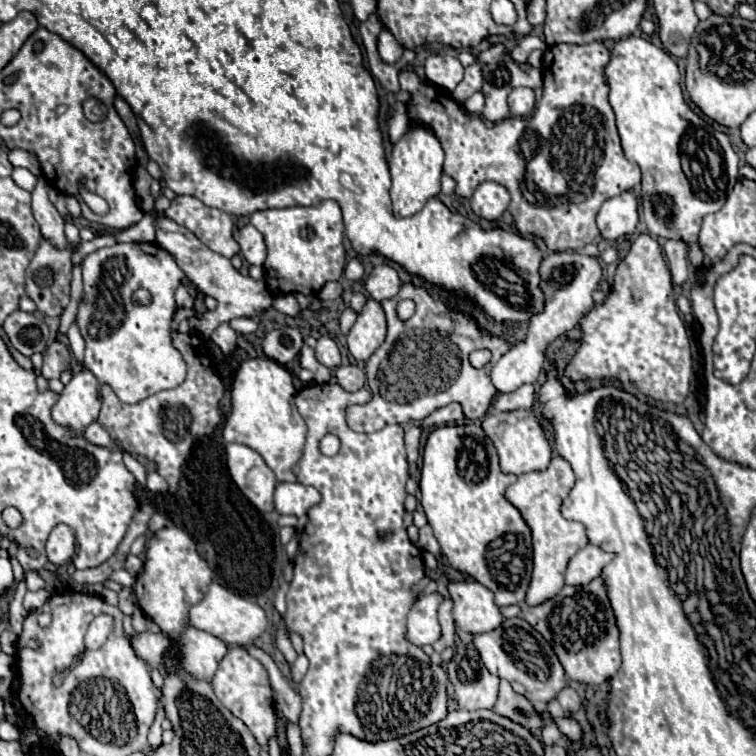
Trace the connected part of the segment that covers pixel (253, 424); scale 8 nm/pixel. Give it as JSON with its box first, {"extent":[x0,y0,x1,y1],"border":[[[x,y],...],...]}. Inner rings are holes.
{"extent":[224,357,305,481],"border":[[[268,357],[244,359],[234,373],[230,389],[232,407],[224,423],[224,441],[242,443],[258,451],[278,481],[296,481],[292,467],[300,459],[304,447],[305,422],[295,411],[290,413],[290,399],[294,393],[292,375],[284,365],[274,363]]]}

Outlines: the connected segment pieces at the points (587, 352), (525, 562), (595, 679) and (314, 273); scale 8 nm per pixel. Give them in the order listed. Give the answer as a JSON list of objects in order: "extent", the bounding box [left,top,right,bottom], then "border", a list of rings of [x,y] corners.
[{"extent":[566,235,693,405],"border":[[[640,235],[632,243],[628,255],[620,261],[616,269],[610,297],[606,299],[604,305],[596,307],[582,319],[582,345],[576,351],[570,365],[566,367],[566,375],[572,381],[598,379],[598,377],[632,381],[644,395],[664,403],[678,405],[686,399],[693,375],[689,336],[686,335],[682,317],[676,311],[670,269],[666,267],[662,247],[654,237]]]},{"extent":[420,425,532,607],"border":[[[480,425],[438,427],[430,433],[424,447],[424,465],[420,473],[420,503],[434,531],[434,537],[438,539],[442,553],[446,555],[450,565],[488,587],[494,593],[494,601],[498,607],[524,603],[532,575],[530,529],[520,517],[518,509],[504,499],[506,487],[510,487],[510,483],[514,481],[514,475],[506,475],[500,471],[496,449],[482,433]]]},{"extent":[520,577,620,685],"border":[[[600,577],[586,587],[564,585],[556,597],[534,607],[524,603],[520,609],[520,617],[526,619],[554,647],[568,679],[584,685],[600,685],[620,669],[618,629],[604,581]]]},{"extent":[250,201,346,297],"border":[[[322,201],[318,207],[266,209],[250,215],[250,223],[264,235],[268,257],[264,261],[266,285],[274,297],[294,291],[314,297],[328,281],[338,281],[346,267],[342,245],[344,223],[336,201]]]}]

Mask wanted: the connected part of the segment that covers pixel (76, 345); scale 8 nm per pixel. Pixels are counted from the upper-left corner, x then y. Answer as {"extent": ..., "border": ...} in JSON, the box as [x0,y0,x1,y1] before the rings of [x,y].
{"extent":[68,325,84,363],"border":[[[72,325],[70,329],[68,329],[68,345],[70,345],[70,349],[72,349],[72,353],[74,353],[74,359],[78,361],[78,363],[82,363],[82,351],[84,351],[84,339],[82,339],[82,335],[80,335],[80,331],[78,331],[78,327],[76,325]]]}

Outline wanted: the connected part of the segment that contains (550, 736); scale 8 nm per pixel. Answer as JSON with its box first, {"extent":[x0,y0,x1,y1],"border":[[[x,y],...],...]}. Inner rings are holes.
{"extent":[542,723,561,746],"border":[[[555,723],[546,724],[542,729],[542,742],[546,746],[553,746],[561,737],[561,733]]]}

